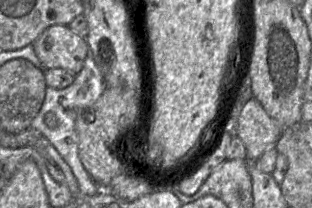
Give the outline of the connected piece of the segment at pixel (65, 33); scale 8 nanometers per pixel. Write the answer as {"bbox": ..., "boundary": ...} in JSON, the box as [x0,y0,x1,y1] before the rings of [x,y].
{"bbox":[32,24,89,74],"boundary":[[[59,24],[46,28],[32,45],[45,69],[62,68],[73,74],[81,71],[89,50],[85,37]]]}

